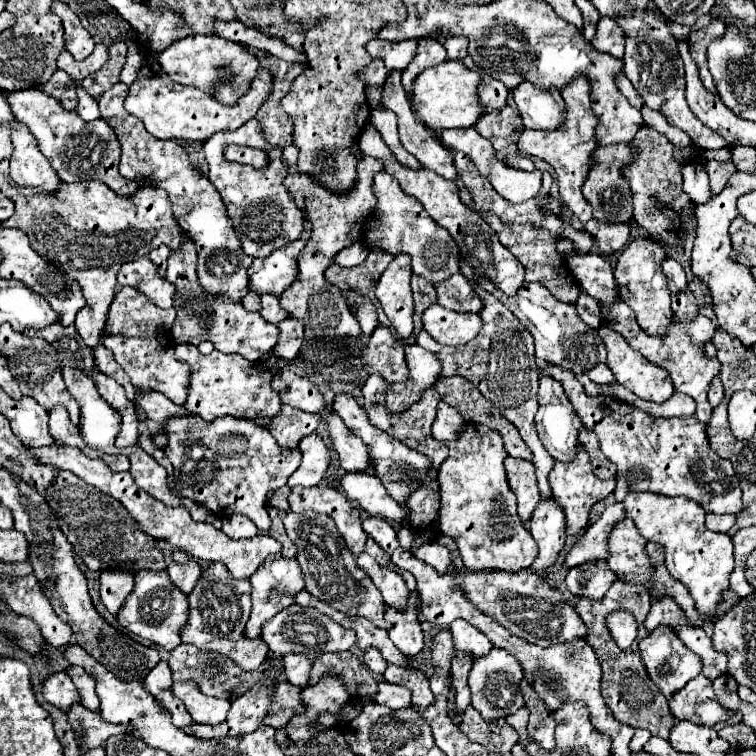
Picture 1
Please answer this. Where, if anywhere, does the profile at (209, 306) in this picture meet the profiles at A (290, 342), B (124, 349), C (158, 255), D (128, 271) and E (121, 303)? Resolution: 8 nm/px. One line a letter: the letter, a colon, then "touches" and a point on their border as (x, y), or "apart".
A: touches (278, 338)
B: touches (172, 337)
C: touches (167, 263)
D: touches (172, 285)
E: touches (174, 318)

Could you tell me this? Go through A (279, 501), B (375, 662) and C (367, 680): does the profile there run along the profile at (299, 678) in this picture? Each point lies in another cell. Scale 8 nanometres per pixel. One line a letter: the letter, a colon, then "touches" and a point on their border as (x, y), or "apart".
A: apart
B: apart
C: touches (309, 672)

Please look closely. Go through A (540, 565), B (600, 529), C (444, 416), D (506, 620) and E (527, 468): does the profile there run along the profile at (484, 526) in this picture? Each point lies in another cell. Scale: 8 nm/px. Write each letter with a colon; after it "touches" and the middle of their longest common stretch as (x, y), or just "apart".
A: touches (534, 541)
B: apart
C: touches (458, 436)
D: touches (498, 570)
E: touches (512, 492)

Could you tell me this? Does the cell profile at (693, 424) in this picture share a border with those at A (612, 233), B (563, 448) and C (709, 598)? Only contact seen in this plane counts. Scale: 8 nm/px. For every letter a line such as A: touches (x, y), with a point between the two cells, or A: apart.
A: apart
B: touches (566, 395)
C: touches (669, 496)

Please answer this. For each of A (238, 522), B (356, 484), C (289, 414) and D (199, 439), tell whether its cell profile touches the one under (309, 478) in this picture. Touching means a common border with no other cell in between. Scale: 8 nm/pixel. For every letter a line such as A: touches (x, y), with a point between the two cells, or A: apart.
A: apart
B: apart
C: touches (304, 437)
D: touches (298, 466)

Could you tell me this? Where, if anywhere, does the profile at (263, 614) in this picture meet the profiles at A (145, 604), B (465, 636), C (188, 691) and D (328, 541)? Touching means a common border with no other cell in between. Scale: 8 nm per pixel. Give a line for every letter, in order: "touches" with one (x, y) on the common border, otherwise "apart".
A: apart
B: apart
C: apart
D: touches (302, 573)

